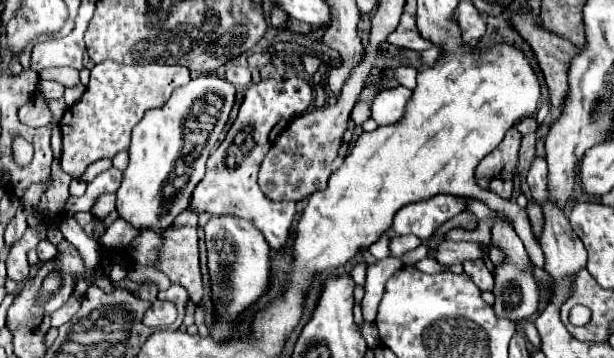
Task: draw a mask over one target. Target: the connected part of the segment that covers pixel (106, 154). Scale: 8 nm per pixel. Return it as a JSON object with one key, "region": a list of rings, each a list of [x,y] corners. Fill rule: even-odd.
{"region":[[[101,62],[91,70],[91,80],[77,104],[67,108],[63,114],[63,124],[59,122],[61,134],[63,134],[63,156],[61,156],[61,168],[71,176],[71,178],[81,178],[83,172],[87,170],[89,164],[101,158],[113,158],[117,152],[129,148],[129,136],[133,126],[143,118],[143,114],[151,108],[161,108],[169,100],[171,92],[183,84],[187,84],[189,70],[185,66],[167,66],[167,64],[145,64],[145,66],[121,66],[117,62]]]}

